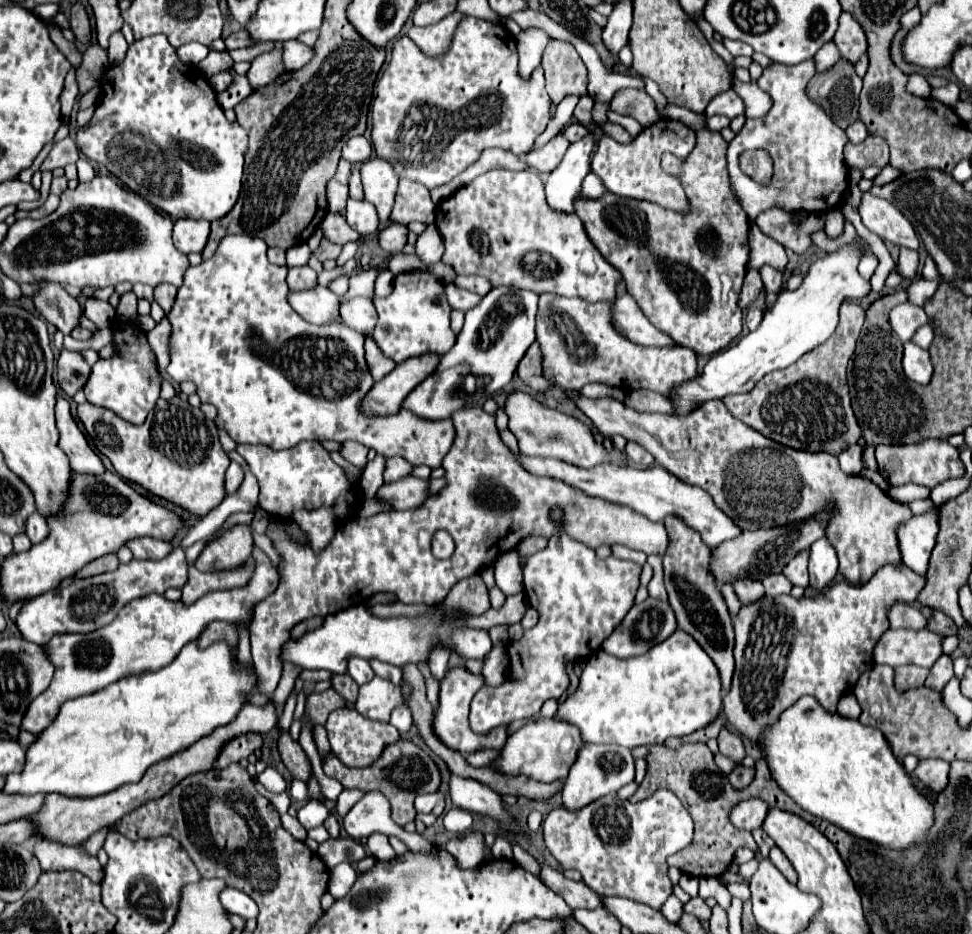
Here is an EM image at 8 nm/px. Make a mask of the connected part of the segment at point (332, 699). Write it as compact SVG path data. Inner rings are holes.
M333 688L325 690L325 692L313 692L307 696L307 704L305 704L305 716L301 722L309 722L311 730L315 726L323 726L327 722L327 716L333 710L345 708L347 702L343 702L343 698L339 698L339 694L335 694Z

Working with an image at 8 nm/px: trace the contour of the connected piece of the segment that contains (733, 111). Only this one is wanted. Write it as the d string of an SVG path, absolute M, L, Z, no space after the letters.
M727 90L723 94L719 94L717 98L713 98L705 110L707 116L715 116L715 114L723 114L729 118L735 116L743 116L745 114L745 104L741 100L741 96L735 90Z

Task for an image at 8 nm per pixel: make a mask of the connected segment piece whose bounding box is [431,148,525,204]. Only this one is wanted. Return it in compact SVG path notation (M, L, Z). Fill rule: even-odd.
M487 148L483 150L483 154L479 156L479 160L475 164L471 164L463 174L459 174L459 178L451 180L449 184L435 188L431 192L433 202L441 202L443 198L449 198L453 192L457 192L459 188L467 186L469 182L473 182L473 178L485 174L487 170L515 170L515 166L525 166L525 162L521 158L517 158L513 152L507 150L499 150L499 148Z

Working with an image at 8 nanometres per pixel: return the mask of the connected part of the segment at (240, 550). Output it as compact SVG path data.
M239 524L203 548L201 556L195 562L195 568L201 572L235 570L251 558L251 550L253 538L249 526Z

